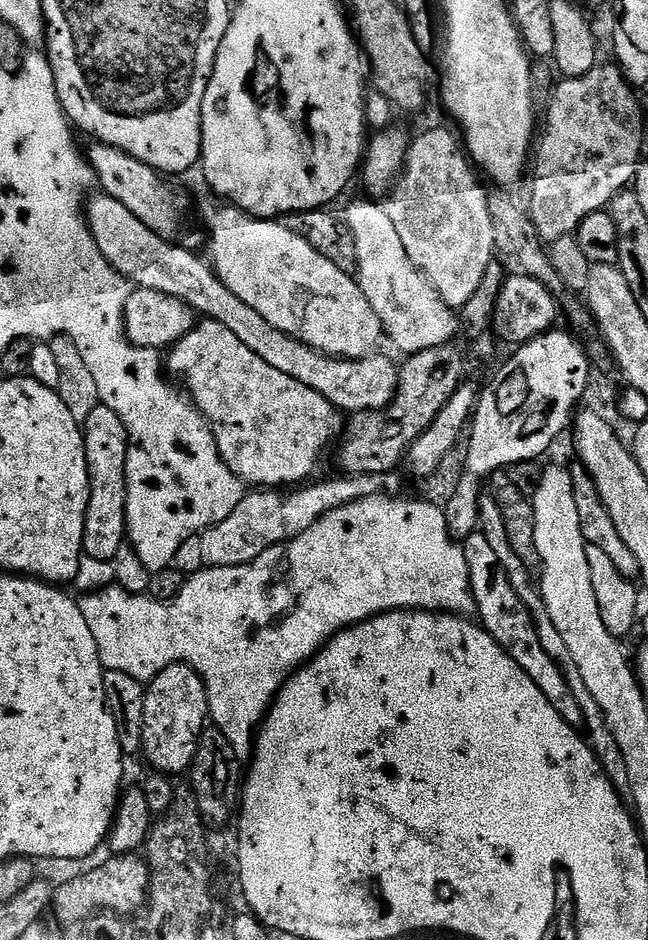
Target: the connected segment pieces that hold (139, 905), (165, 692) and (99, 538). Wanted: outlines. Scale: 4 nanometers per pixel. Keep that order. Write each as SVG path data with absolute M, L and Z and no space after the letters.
M117 855L108 858L104 864L92 869L88 874L76 878L53 893L52 912L66 924L89 921L96 913L113 914L126 918L141 911L147 901L150 875L147 863L135 855Z
M184 664L162 670L144 688L144 705L140 723L139 755L149 764L151 771L173 778L187 773L192 767L192 759L201 743L200 731L206 728L208 699L204 694L204 684Z
M103 406L93 407L91 414L86 418L86 422L82 426L84 432L84 440L82 436L82 455L84 457L84 470L88 476L88 501L86 502L86 518L84 519L84 551L83 555L88 556L92 560L97 560L98 563L107 565L118 554L120 548L125 547L126 544L126 525L124 522L124 506L126 504L126 486L124 485L124 449L126 447L125 441L122 439L121 429L118 427L116 415L108 411Z

